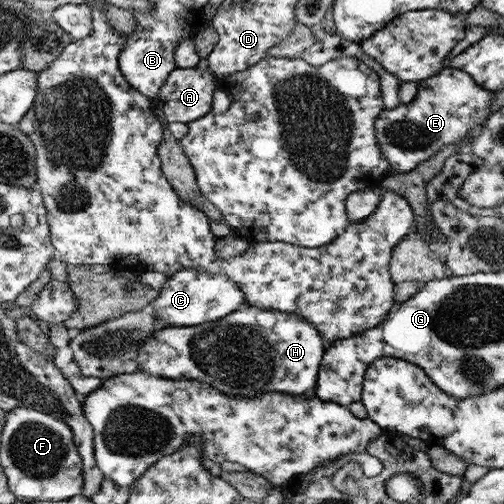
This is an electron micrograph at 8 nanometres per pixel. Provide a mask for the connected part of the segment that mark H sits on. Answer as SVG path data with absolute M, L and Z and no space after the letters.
M245 305L219 321L157 330L139 348L138 371L175 381L205 382L230 396L281 392L316 397L325 352L323 335L307 319Z

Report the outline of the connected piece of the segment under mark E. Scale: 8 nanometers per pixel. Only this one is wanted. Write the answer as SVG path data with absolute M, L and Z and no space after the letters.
M444 66L434 77L417 82L417 93L410 104L400 103L396 108L385 108L375 122L376 134L383 155L394 173L410 173L420 164L435 157L448 145L465 141L462 150L469 150L472 140L489 116L495 92L486 90L467 71Z

